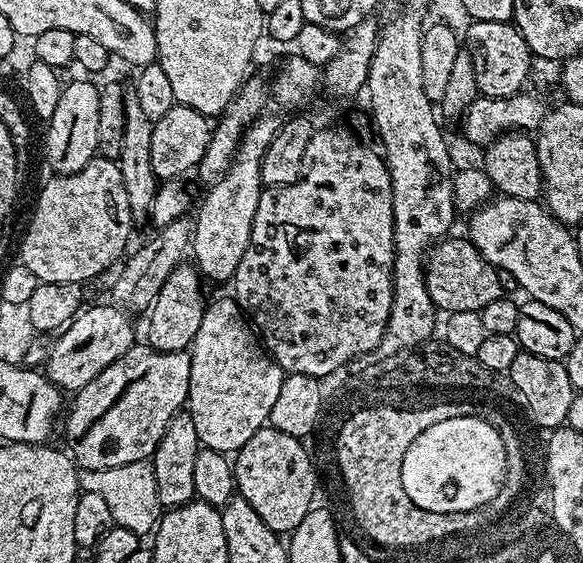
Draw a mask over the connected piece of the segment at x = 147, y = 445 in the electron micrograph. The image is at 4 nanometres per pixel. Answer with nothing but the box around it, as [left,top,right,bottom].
[64,345,191,470]

